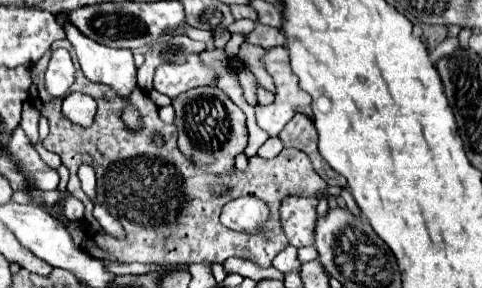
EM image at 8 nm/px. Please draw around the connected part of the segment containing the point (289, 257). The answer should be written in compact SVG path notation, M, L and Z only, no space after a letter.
M286 246L284 250L280 250L272 262L272 266L280 272L298 272L300 270L300 262L296 258L296 248L294 246Z

